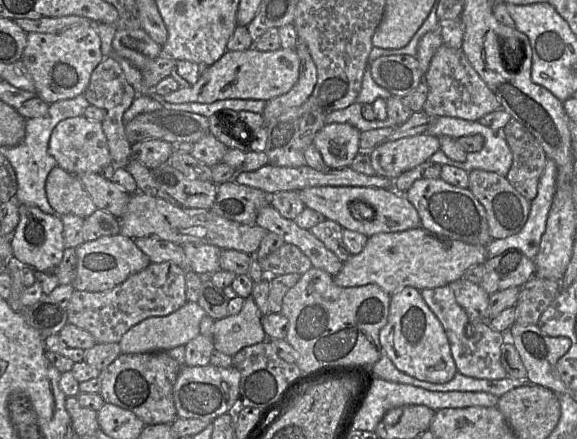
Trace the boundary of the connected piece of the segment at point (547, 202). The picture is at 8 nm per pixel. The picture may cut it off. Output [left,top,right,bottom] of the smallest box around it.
[487,158,556,260]

